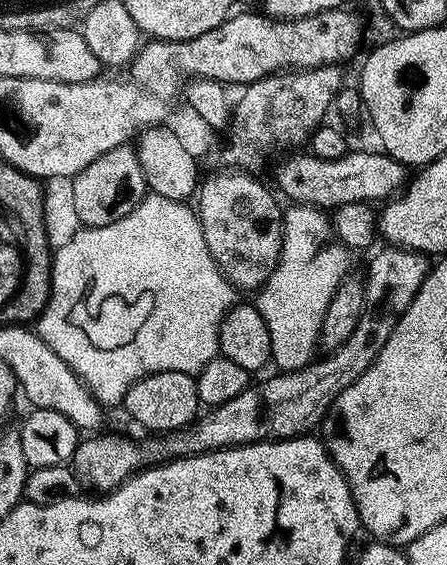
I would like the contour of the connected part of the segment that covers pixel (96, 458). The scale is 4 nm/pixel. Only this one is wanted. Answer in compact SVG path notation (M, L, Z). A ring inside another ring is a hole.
M384 246L384 249L368 264L368 276L363 277L364 289L366 290L366 306L362 306L362 318L358 318L358 326L354 326L354 334L346 338L346 342L340 349L325 355L325 360L317 359L305 368L299 368L293 372L277 371L276 376L264 380L261 384L249 383L238 398L230 398L230 402L220 404L217 408L205 411L195 422L179 432L167 433L163 438L148 438L145 444L135 444L132 440L123 440L120 436L100 436L92 434L81 439L77 444L70 463L58 466L42 466L29 471L28 481L24 487L24 500L29 504L53 504L56 500L63 500L66 496L73 495L72 476L84 489L92 494L103 494L112 492L120 484L124 484L136 475L137 472L155 466L161 462L167 462L181 456L197 456L203 452L217 452L219 448L231 448L237 444L258 444L262 440L292 440L296 436L306 436L315 433L324 423L324 417L328 415L330 406L334 406L336 399L378 358L382 346L386 346L386 338L398 326L400 315L414 302L422 282L428 276L430 260L423 252L413 252L411 248L398 248L395 246Z

